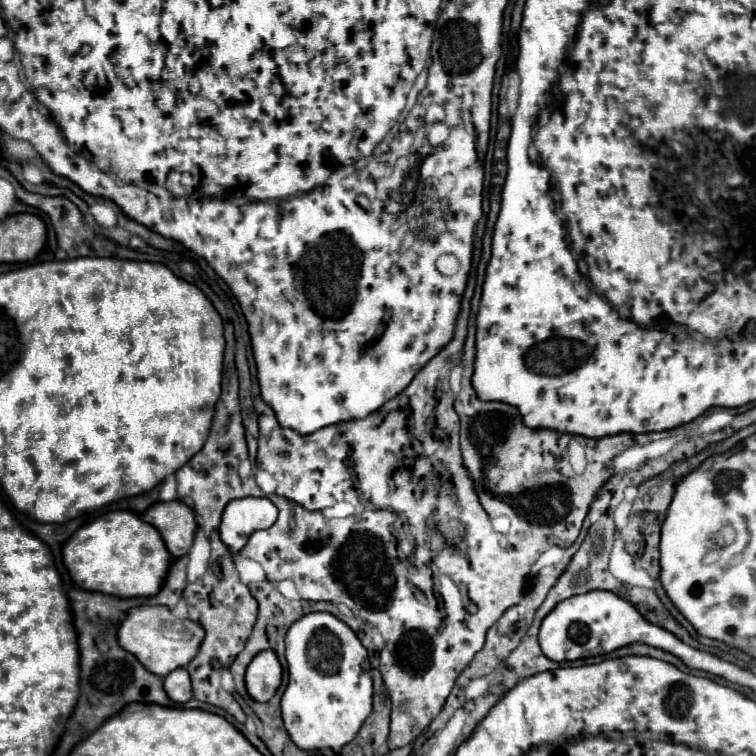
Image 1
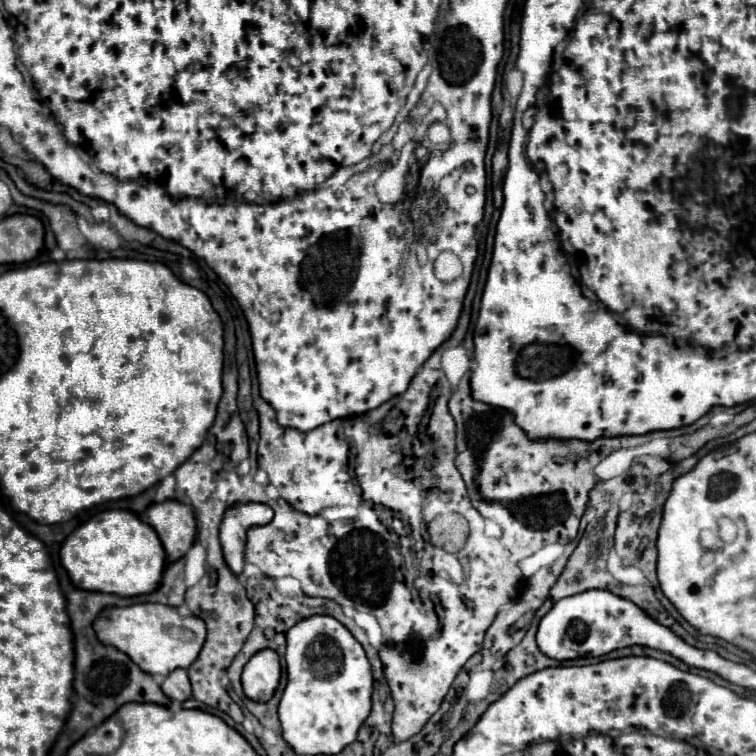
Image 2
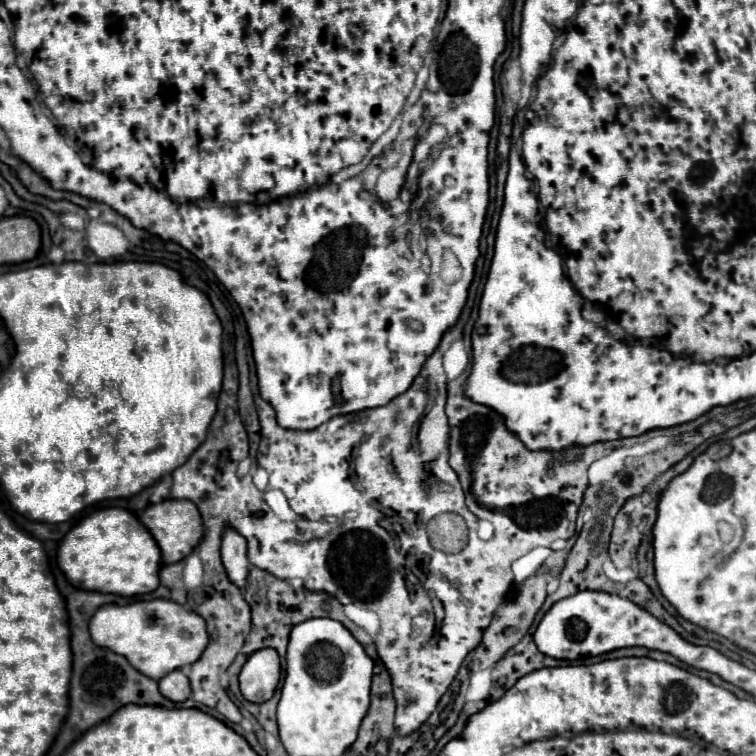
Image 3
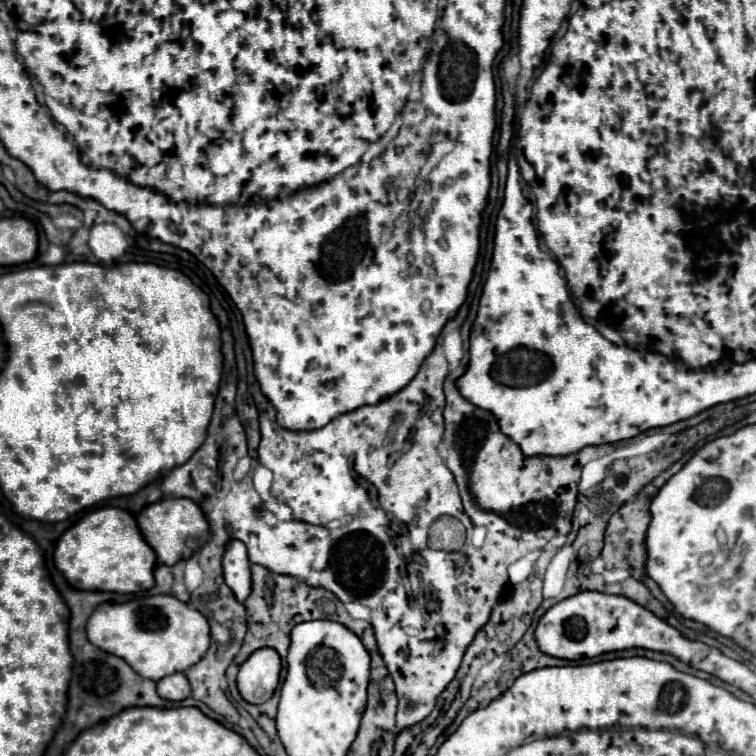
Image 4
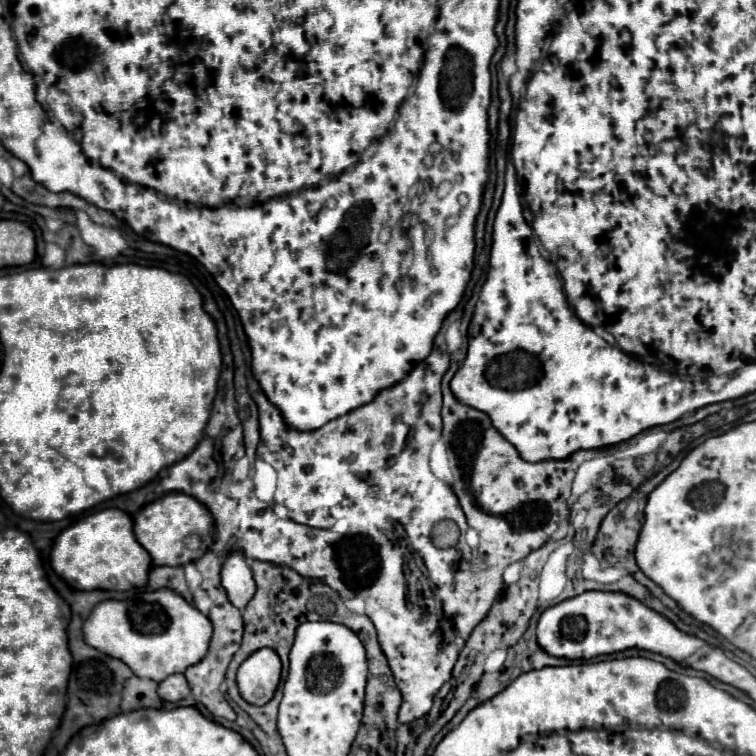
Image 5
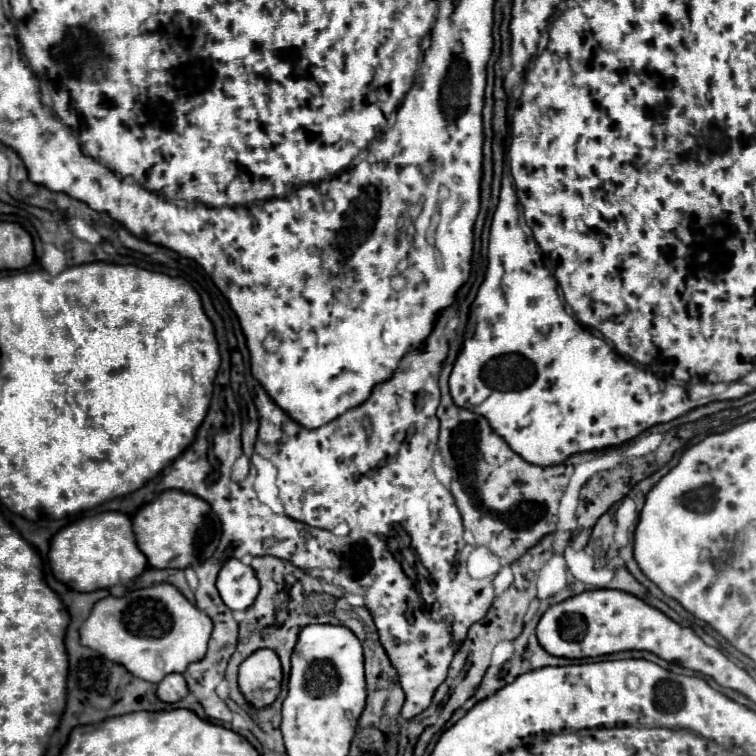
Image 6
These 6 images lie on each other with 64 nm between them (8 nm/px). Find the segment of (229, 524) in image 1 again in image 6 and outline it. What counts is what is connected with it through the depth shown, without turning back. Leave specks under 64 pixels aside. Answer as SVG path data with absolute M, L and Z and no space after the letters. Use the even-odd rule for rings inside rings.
M230 558L222 566L216 586L224 604L232 610L246 610L260 590L254 570L242 564L238 558Z

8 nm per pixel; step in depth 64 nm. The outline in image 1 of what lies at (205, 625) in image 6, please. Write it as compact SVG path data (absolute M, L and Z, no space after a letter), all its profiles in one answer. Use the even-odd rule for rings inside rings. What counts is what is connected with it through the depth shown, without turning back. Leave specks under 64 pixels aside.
M140 606L140 608L132 608L128 612L128 618L120 624L118 640L124 650L132 652L144 664L144 668L148 668L158 676L166 676L168 672L186 666L196 656L204 640L204 630L200 624L188 618L184 620L184 628L182 628L182 624L166 606Z

